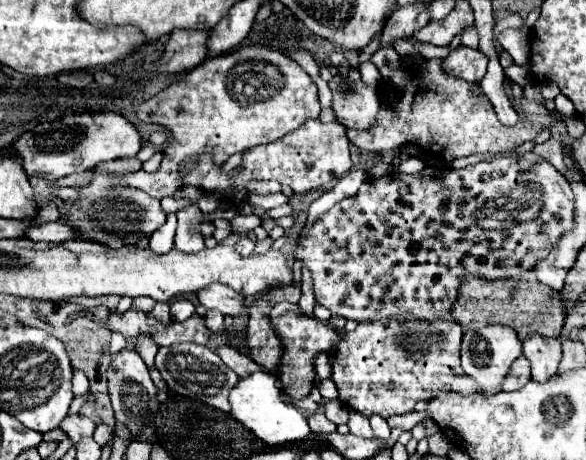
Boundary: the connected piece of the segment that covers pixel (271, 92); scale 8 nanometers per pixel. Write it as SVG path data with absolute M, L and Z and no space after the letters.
M240 45L228 55L200 63L184 81L166 87L136 109L140 121L162 125L168 131L168 143L158 171L136 171L120 179L156 199L170 197L184 185L184 175L190 171L184 167L186 161L196 165L200 155L208 153L216 165L224 165L234 153L274 142L308 119L318 119L320 111L316 83L296 61L270 47Z

